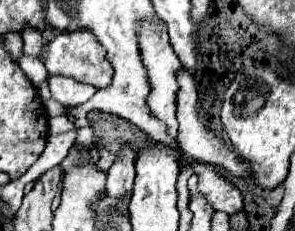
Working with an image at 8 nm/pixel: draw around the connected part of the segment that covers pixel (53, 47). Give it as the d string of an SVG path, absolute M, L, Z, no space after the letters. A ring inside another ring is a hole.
M83 28L83 30L73 30L73 32L61 32L59 36L55 36L53 42L49 42L45 46L45 68L49 70L49 74L67 74L79 82L91 84L95 88L105 88L111 82L113 76L113 66L107 60L105 48L99 44L99 40L93 36L91 30Z

